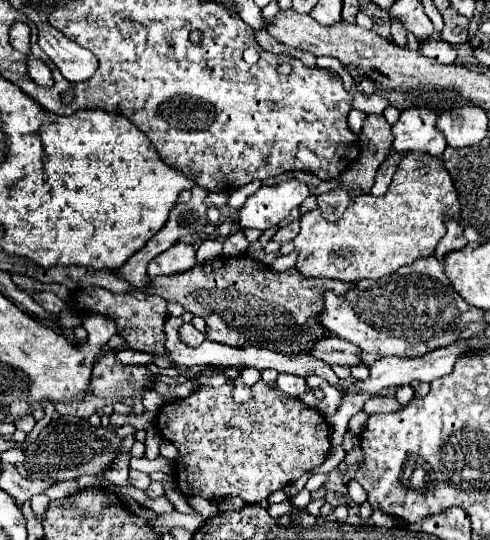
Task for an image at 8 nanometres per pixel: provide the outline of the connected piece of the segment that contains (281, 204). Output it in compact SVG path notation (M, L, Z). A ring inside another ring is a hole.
M287 180L275 186L261 186L247 202L237 210L239 228L257 228L265 232L271 226L279 226L293 208L309 196L309 188L299 180Z

